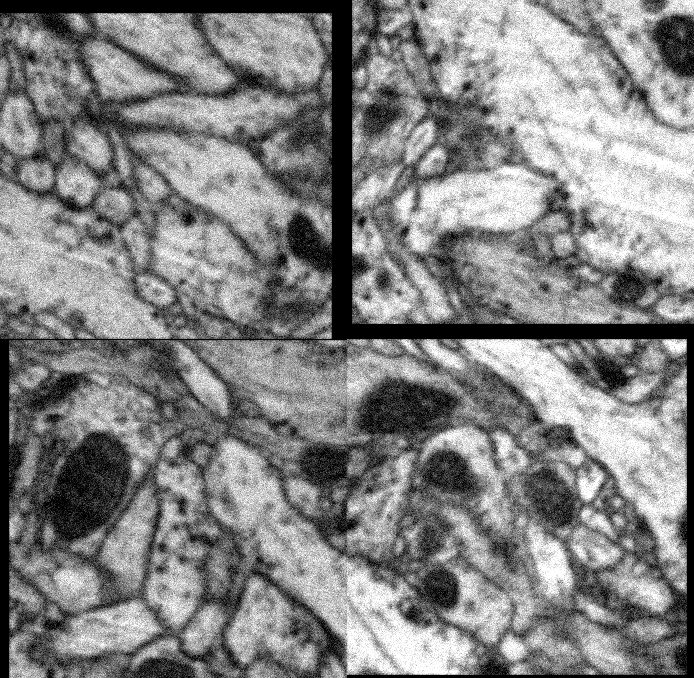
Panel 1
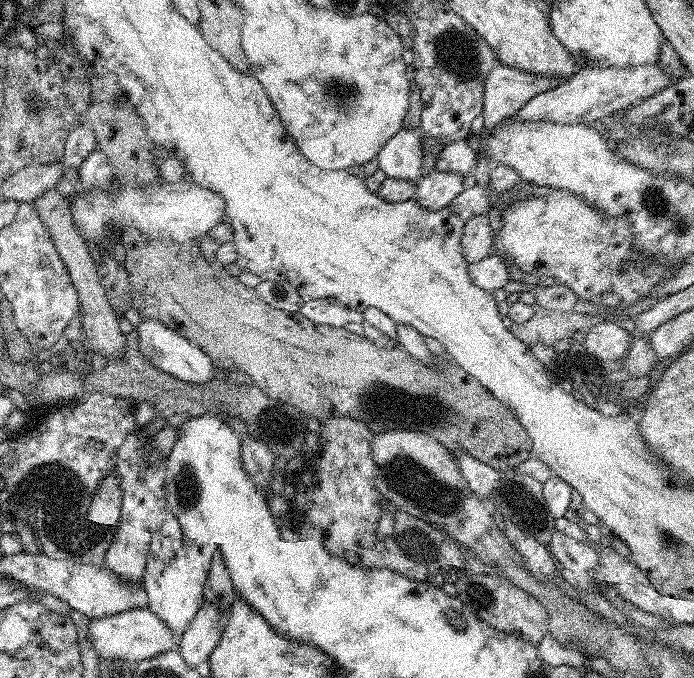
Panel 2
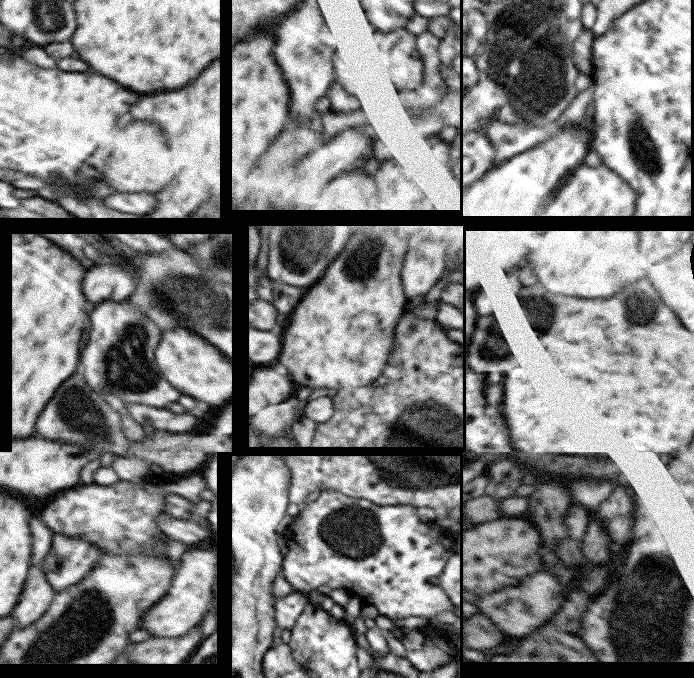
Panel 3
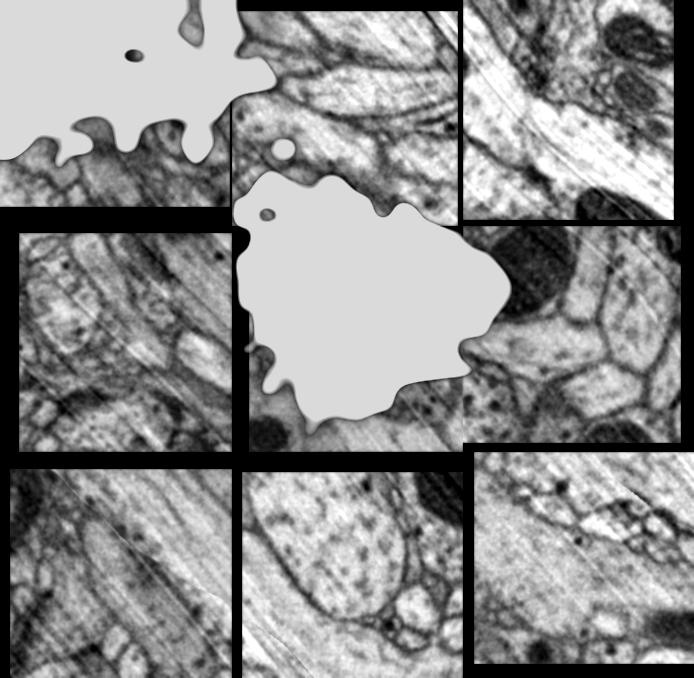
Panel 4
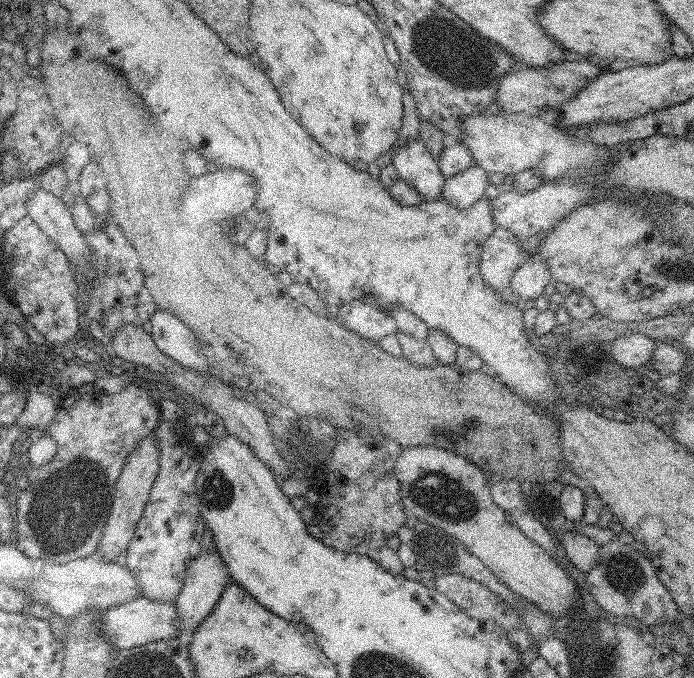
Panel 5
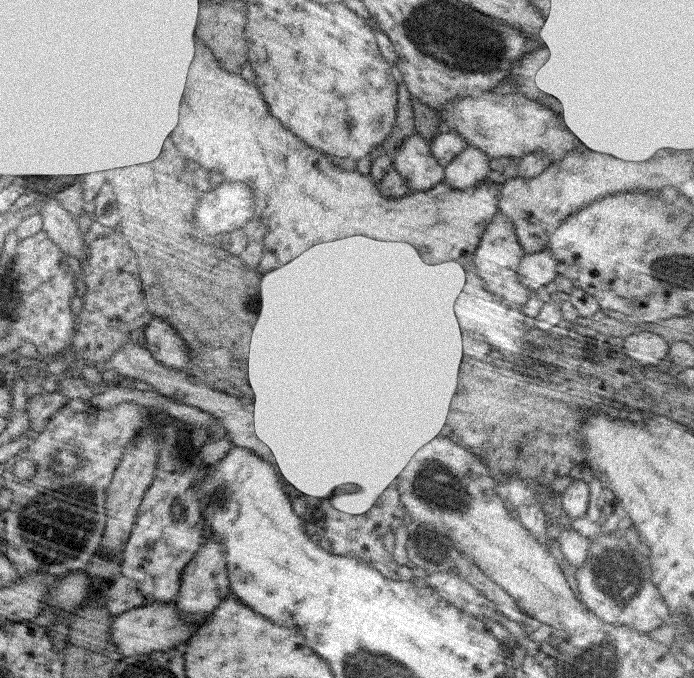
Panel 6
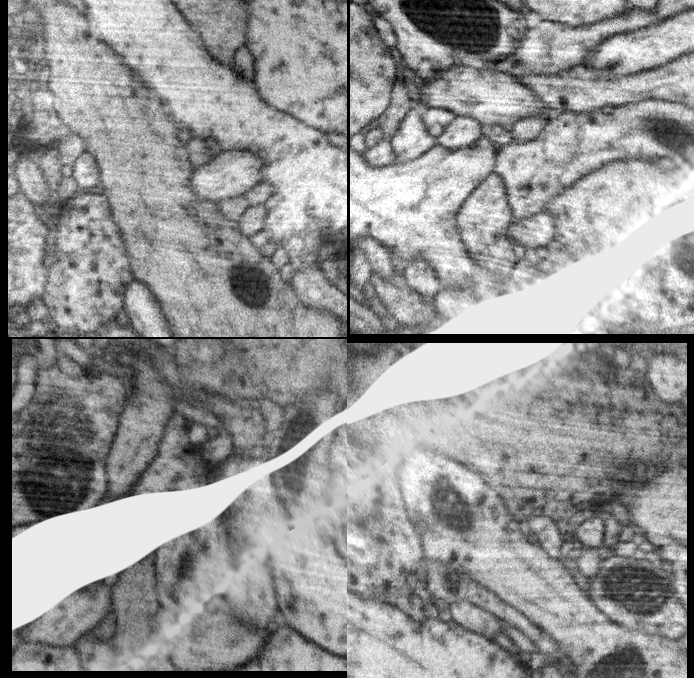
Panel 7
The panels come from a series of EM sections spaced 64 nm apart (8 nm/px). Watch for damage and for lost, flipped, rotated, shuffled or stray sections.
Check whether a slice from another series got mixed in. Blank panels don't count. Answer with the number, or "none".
3

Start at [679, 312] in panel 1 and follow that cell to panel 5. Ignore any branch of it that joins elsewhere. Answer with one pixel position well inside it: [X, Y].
[371, 322]

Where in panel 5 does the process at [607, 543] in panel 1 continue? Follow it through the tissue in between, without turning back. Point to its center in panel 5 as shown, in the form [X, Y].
[585, 554]

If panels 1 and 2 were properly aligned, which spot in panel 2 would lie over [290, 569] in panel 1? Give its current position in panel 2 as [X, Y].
[277, 586]

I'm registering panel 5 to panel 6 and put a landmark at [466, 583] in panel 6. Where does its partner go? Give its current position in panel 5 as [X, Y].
[475, 585]

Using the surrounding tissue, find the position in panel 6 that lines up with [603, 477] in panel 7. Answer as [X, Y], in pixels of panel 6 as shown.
[588, 436]

